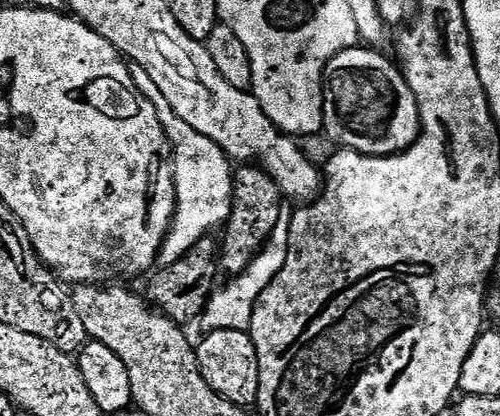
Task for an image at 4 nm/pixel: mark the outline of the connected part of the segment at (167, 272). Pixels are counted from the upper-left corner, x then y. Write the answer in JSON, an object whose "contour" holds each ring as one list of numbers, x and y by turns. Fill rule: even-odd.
{"contour":[[212,235,204,236,202,240,195,242,195,246,191,246,191,250,187,250,183,258,158,267,148,277,150,278,148,299,165,315,170,316,182,326,189,326,192,320,193,323,200,321,206,304,218,283,216,280,217,276,219,277,219,244,216,239,214,241,213,239]]}

